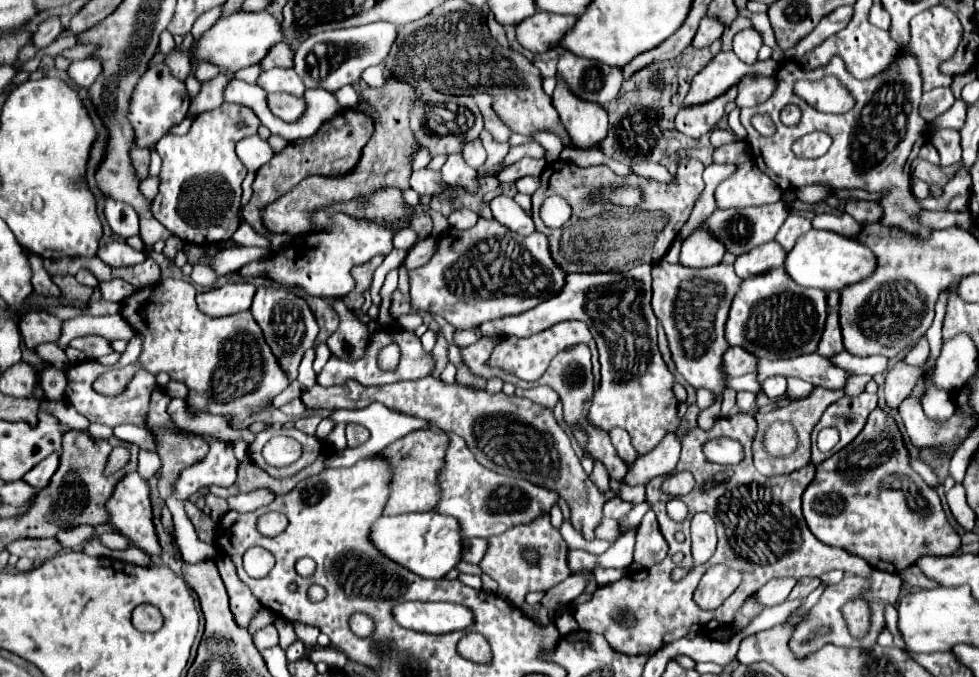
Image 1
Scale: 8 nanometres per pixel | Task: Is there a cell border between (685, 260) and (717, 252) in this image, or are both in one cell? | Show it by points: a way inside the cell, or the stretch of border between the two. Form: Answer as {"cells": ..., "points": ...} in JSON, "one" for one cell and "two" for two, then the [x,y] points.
{"cells":"one","points":[[701,251]]}

